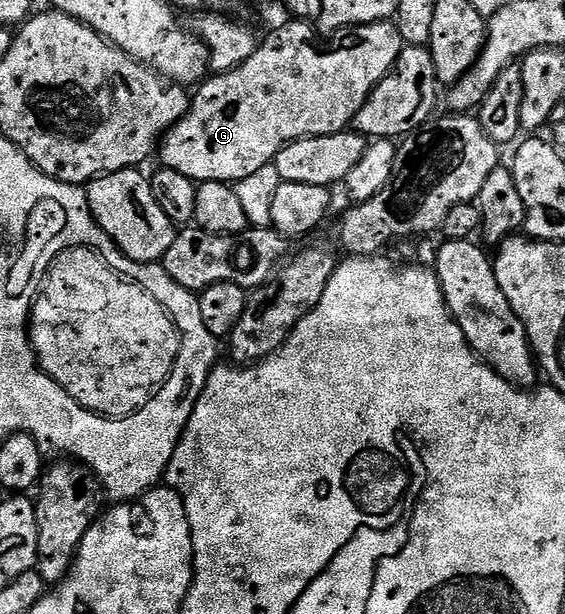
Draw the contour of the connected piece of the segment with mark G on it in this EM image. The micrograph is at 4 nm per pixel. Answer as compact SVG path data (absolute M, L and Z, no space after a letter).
M309 22L293 23L276 29L267 40L265 37L259 43L258 49L252 54L252 58L248 58L238 68L233 68L231 72L220 72L211 75L193 93L190 108L184 114L184 118L180 118L180 122L173 124L160 141L160 156L162 152L161 167L176 170L180 174L184 174L184 178L195 182L211 180L212 182L224 182L225 184L233 185L239 180L248 178L248 174L256 174L256 170L260 170L269 164L274 164L277 155L286 146L296 142L298 139L304 139L307 136L332 135L337 132L347 131L353 125L356 114L362 109L364 102L370 97L374 87L394 69L394 63L398 61L398 56L404 47L400 34L398 33L398 25L394 22L361 24L355 28L347 28L343 31L335 32L332 38L323 38L316 31L315 25Z

